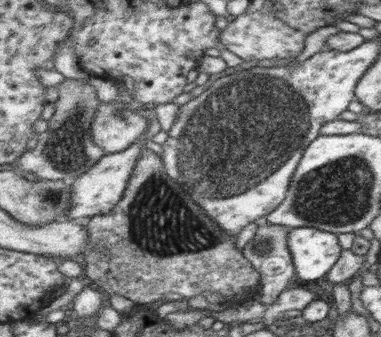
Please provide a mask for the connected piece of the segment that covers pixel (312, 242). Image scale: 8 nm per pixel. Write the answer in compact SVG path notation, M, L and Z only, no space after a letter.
M318 228L290 229L287 245L293 258L295 275L305 282L328 275L342 252L338 235Z

